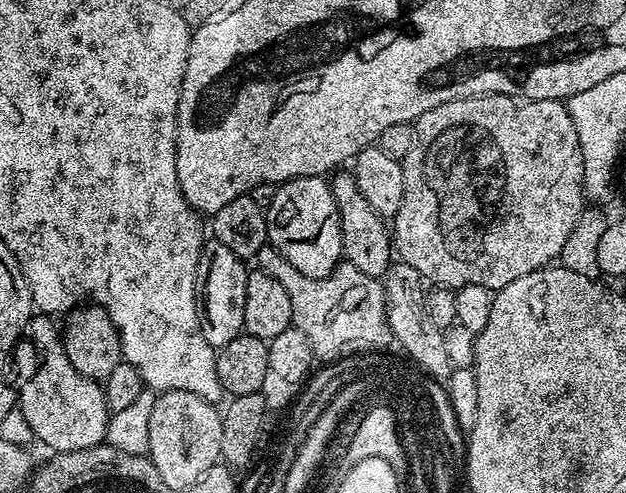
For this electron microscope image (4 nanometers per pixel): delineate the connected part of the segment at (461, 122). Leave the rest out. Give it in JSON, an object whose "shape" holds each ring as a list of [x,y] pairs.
{"shape":[[[479,93],[472,97],[440,103],[440,107],[424,111],[424,115],[420,115],[417,121],[413,122],[413,127],[416,131],[416,143],[412,143],[412,151],[408,151],[408,155],[401,161],[404,195],[400,199],[396,215],[392,218],[392,249],[399,262],[418,271],[421,280],[426,283],[431,281],[429,284],[434,287],[457,291],[470,284],[476,284],[478,287],[497,291],[520,279],[520,275],[528,275],[561,258],[564,243],[572,227],[576,227],[576,219],[580,219],[584,208],[584,163],[580,155],[580,135],[576,135],[572,115],[568,115],[561,100],[524,99],[509,97],[503,93]]]}

